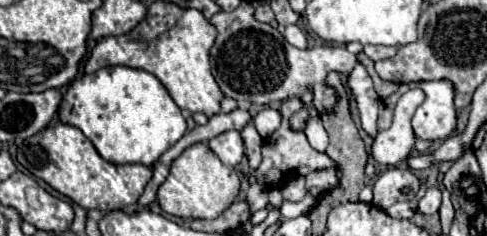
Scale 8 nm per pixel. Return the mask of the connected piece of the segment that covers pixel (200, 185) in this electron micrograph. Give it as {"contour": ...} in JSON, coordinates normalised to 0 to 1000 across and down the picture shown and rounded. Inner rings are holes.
{"contour":[[[425,610],[388,619],[355,695],[343,763],[326,788],[322,856],[335,898],[368,924],[446,924],[487,839],[495,754],[483,712],[466,712]]]}

